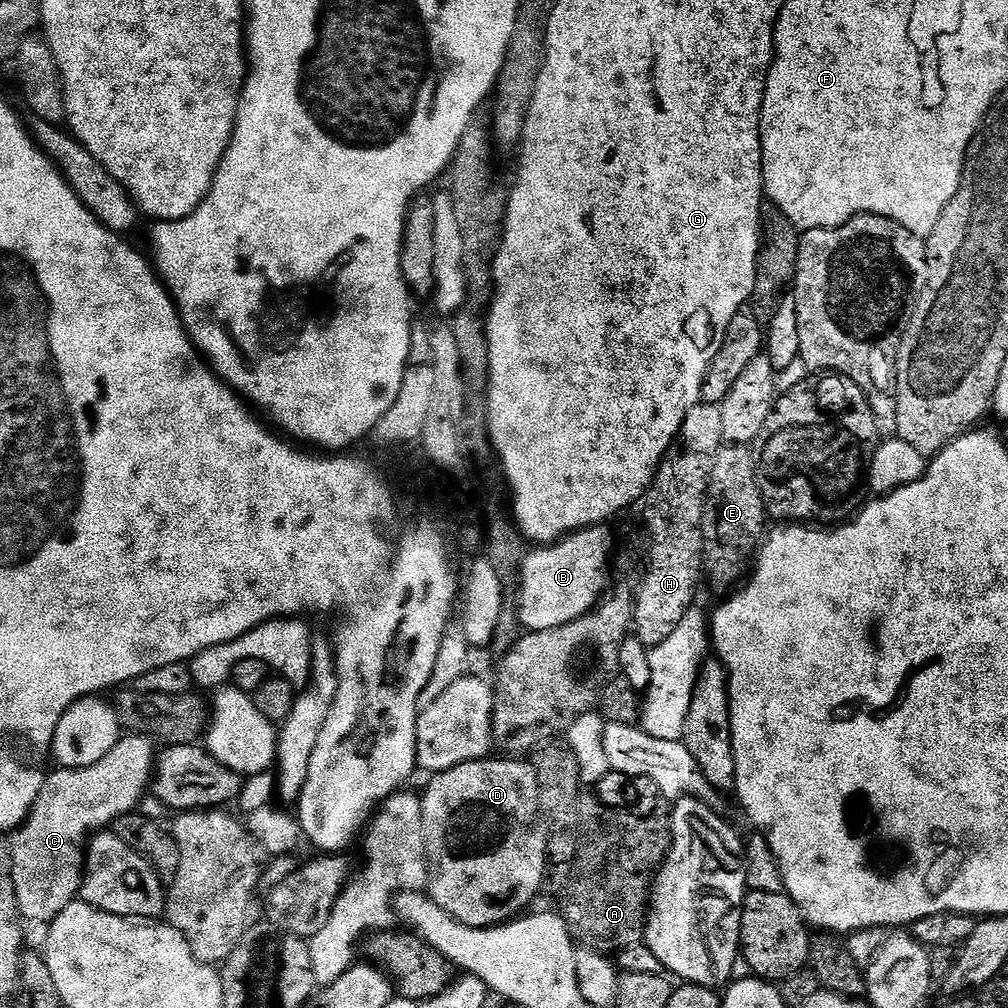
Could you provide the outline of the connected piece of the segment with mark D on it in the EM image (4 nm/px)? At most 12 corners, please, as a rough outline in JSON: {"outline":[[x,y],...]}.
{"outline":[[471,760],[420,796],[427,895],[519,917],[550,866],[534,764]]}

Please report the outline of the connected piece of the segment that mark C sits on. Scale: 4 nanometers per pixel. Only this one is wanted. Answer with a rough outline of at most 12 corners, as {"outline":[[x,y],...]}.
{"outline":[[121,735],[60,768],[11,833],[21,917],[77,903],[90,837],[139,809],[158,755]]}

